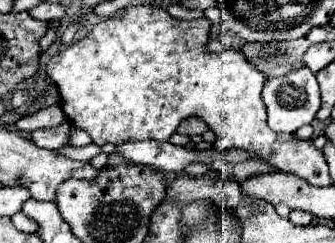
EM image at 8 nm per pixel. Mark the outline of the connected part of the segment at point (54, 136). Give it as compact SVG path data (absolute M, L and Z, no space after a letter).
M61 123L59 127L53 127L53 129L41 129L43 131L43 141L39 147L45 147L45 149L57 149L61 145L67 145L69 139L69 125L67 123Z

